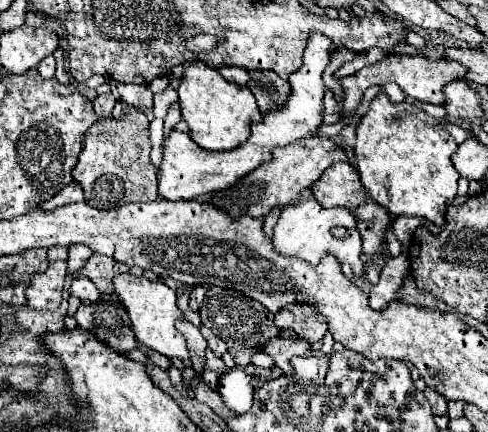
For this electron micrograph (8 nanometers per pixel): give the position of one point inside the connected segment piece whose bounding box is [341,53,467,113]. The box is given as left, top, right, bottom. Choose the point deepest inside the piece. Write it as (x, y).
(423, 78)

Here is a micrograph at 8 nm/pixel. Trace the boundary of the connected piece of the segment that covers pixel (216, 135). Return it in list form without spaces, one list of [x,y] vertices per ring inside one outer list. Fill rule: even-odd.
[[[193,61],[187,65],[179,85],[179,103],[181,115],[189,125],[191,139],[203,149],[235,149],[247,141],[249,127],[261,121],[261,111],[251,91],[243,85],[223,79],[215,67],[209,67],[203,61]]]

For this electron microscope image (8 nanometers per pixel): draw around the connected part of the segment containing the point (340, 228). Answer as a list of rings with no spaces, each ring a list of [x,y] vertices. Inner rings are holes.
[[[315,199],[297,201],[287,205],[275,225],[273,235],[275,249],[283,255],[295,255],[307,259],[309,263],[317,263],[323,255],[335,255],[339,261],[349,261],[353,275],[363,277],[363,261],[361,261],[361,233],[357,229],[355,217],[345,207],[321,207]]]

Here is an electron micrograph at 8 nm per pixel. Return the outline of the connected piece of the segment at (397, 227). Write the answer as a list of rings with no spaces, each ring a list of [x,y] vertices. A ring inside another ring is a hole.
[[[397,215],[397,217],[393,219],[393,233],[395,233],[397,239],[401,241],[403,249],[409,247],[411,237],[413,237],[415,229],[419,227],[419,223],[421,223],[419,217],[407,217],[407,215]]]

